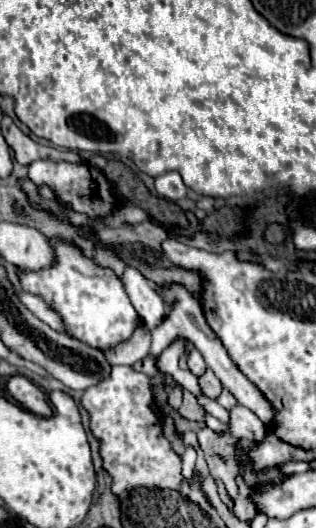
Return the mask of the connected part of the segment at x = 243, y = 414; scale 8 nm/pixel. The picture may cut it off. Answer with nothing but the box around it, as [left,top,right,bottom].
[204,407,266,441]

